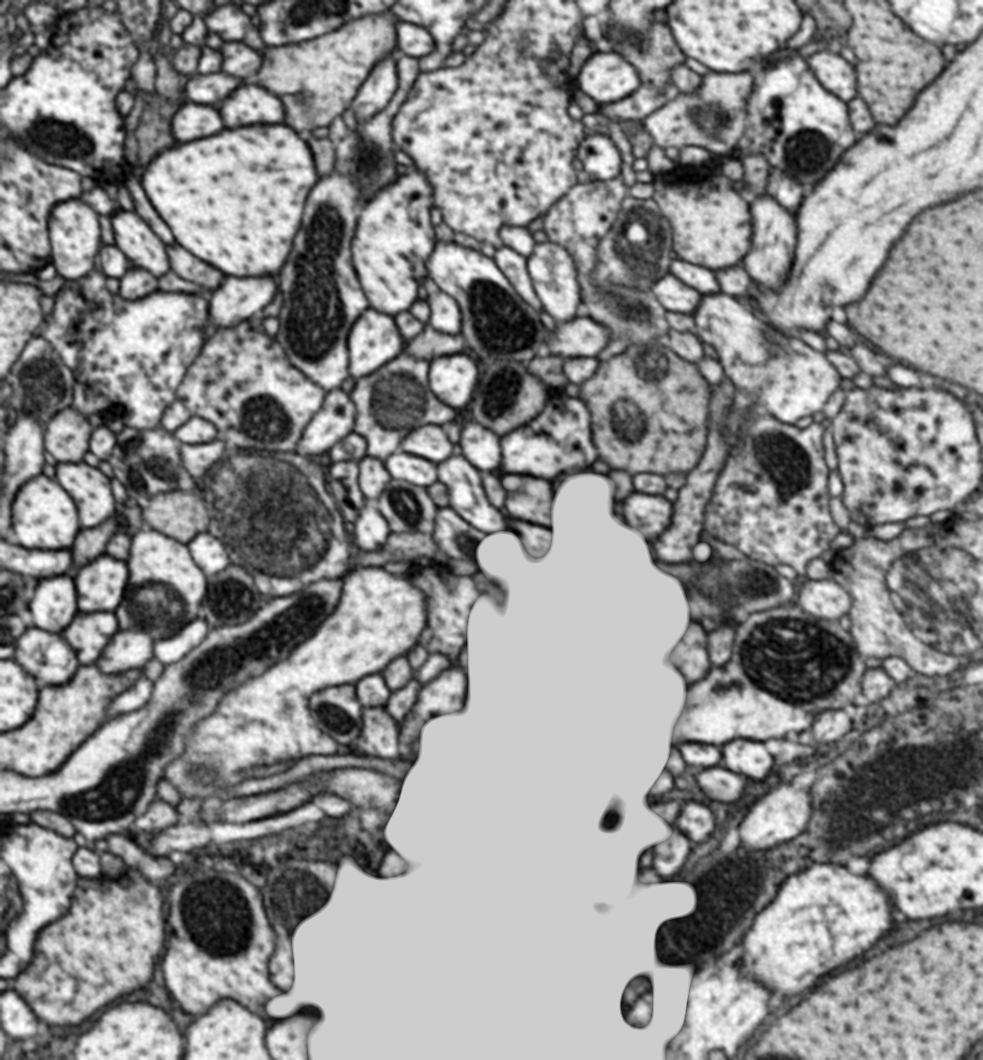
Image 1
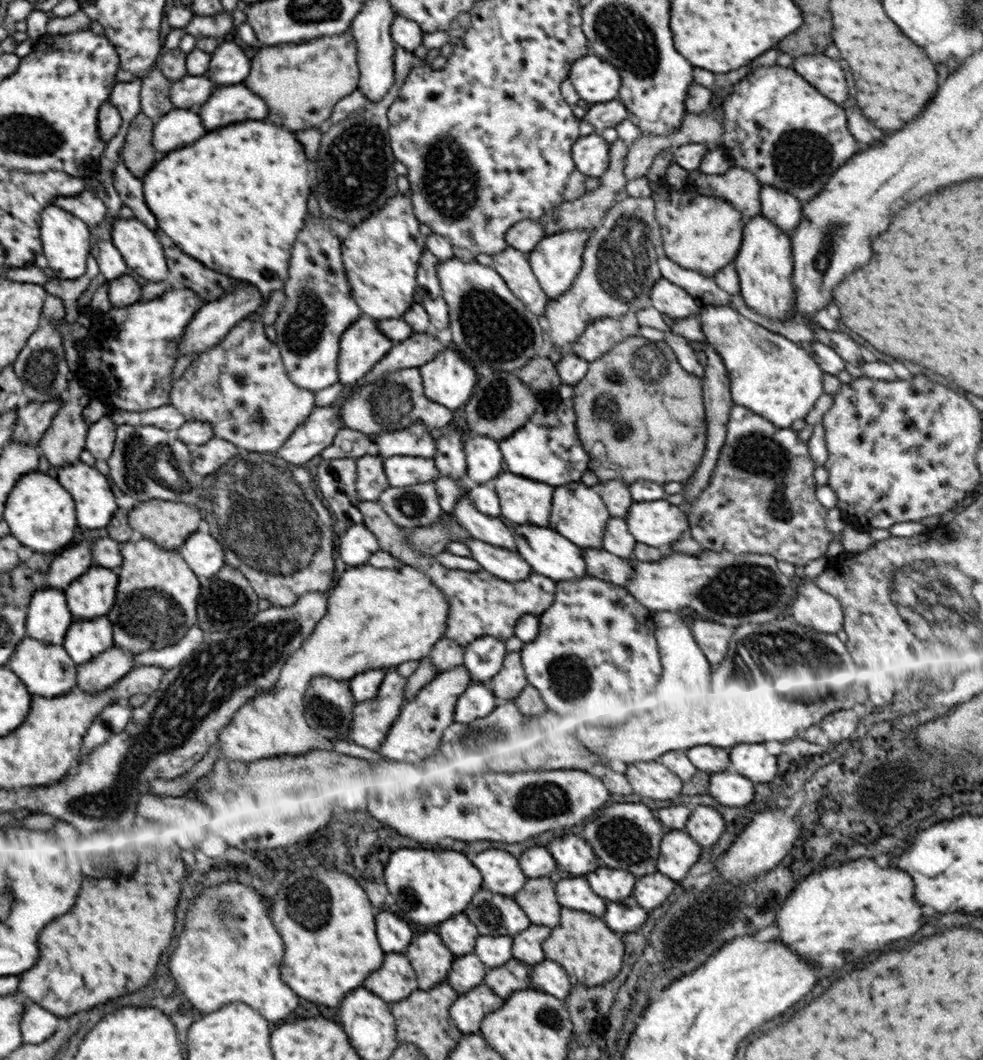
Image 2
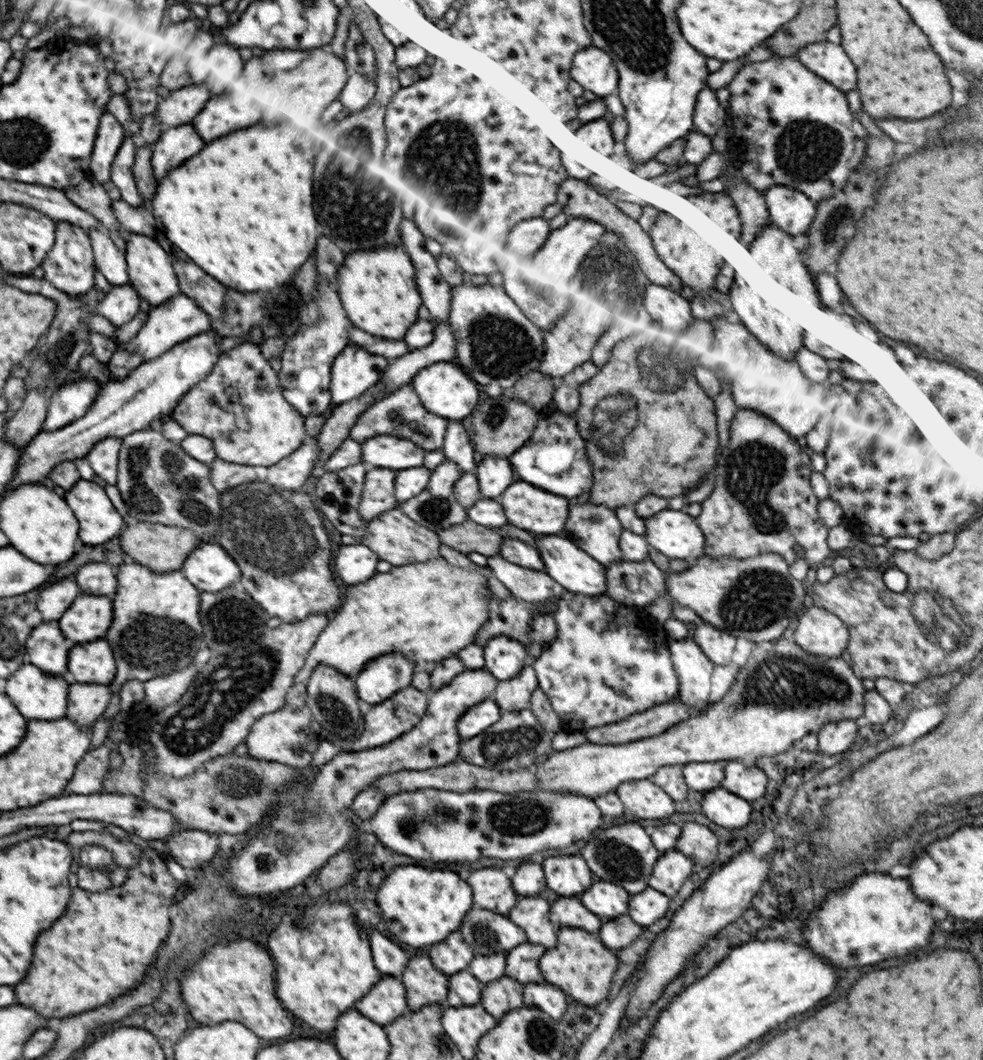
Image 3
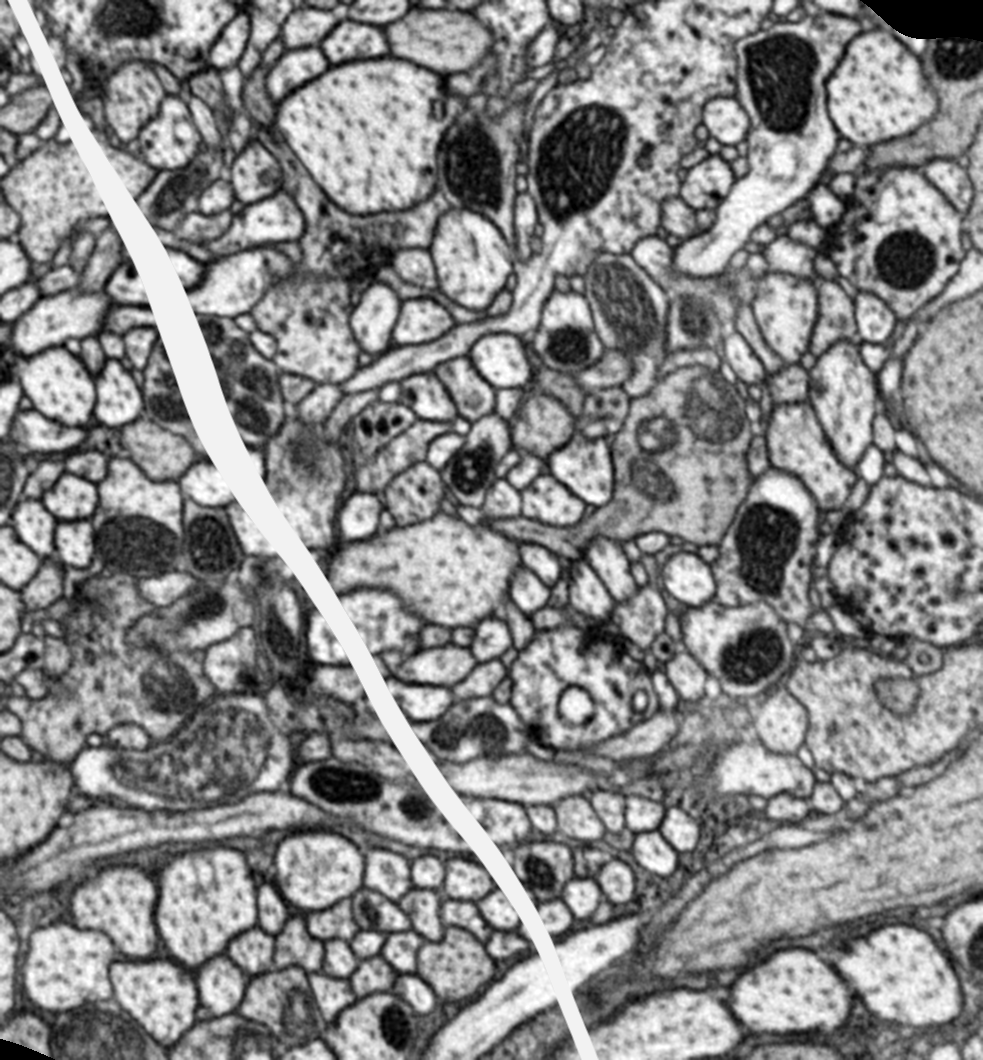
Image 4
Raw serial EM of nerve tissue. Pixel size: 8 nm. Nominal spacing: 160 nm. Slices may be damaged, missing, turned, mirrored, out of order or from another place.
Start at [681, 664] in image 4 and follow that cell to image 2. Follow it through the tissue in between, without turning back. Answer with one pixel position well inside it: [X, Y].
[713, 638]

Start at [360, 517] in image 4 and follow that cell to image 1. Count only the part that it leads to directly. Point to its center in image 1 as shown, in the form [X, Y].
[371, 530]

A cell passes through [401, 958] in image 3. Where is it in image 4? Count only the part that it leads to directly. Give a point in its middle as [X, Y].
[273, 912]

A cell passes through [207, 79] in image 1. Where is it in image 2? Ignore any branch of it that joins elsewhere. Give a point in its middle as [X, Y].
[188, 91]

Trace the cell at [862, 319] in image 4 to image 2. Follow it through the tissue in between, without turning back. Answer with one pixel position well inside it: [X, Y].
[784, 210]

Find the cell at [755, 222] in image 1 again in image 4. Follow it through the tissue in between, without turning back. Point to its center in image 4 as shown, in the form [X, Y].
[843, 390]

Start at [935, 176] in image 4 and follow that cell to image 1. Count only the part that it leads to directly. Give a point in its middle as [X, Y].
[832, 71]

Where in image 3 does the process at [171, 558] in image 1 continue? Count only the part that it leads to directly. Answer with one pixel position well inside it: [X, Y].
[156, 632]

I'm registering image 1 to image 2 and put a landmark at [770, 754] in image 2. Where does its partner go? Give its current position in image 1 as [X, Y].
[764, 755]

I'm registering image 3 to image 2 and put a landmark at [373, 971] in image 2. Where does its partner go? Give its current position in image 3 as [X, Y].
[362, 988]

